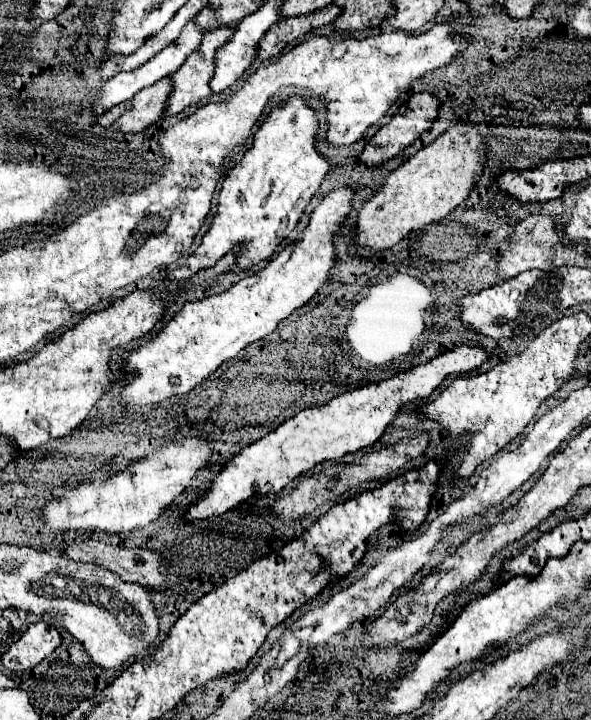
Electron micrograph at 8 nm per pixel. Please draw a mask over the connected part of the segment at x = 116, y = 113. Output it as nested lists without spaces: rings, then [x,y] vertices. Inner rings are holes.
[[[172,77],[160,79],[152,87],[136,93],[132,99],[112,107],[98,117],[98,123],[124,133],[138,133],[164,115],[166,99],[172,91]]]

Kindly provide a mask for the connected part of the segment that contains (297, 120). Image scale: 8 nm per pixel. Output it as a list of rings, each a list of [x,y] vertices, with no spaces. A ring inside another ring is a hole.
[[[288,97],[272,107],[270,115],[254,135],[254,145],[224,179],[218,213],[204,233],[200,247],[180,269],[170,273],[170,279],[188,281],[200,269],[216,265],[216,261],[236,243],[244,243],[244,251],[236,265],[238,269],[258,265],[276,251],[296,227],[300,215],[332,167],[332,163],[316,149],[318,127],[316,111],[304,97]]]

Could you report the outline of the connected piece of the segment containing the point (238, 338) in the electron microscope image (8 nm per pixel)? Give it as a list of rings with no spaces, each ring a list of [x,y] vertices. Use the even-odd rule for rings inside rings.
[[[350,185],[330,191],[312,211],[302,235],[288,243],[264,269],[234,283],[220,295],[186,303],[158,337],[130,355],[124,373],[136,373],[138,379],[128,379],[120,401],[124,405],[148,405],[188,393],[224,361],[236,357],[252,341],[266,337],[294,309],[308,303],[336,267],[334,235],[346,221],[354,195],[356,191]]]

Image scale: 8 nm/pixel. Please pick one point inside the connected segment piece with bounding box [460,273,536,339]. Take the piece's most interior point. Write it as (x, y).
(491, 312)

